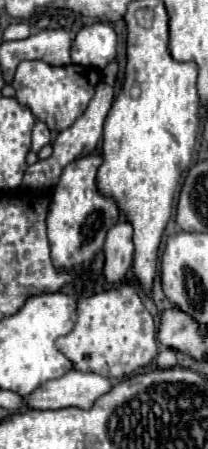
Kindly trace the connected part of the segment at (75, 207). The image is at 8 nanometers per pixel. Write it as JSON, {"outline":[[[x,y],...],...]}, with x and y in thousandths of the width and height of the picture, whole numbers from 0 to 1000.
{"outline":[[[404,345],[356,354],[298,381],[288,408],[260,421],[240,474],[231,474],[231,532],[250,555],[250,581],[279,599],[394,604],[433,577],[490,555],[510,514],[577,488],[567,452],[538,439],[481,430],[462,412],[462,385],[490,363],[490,345]]]}

